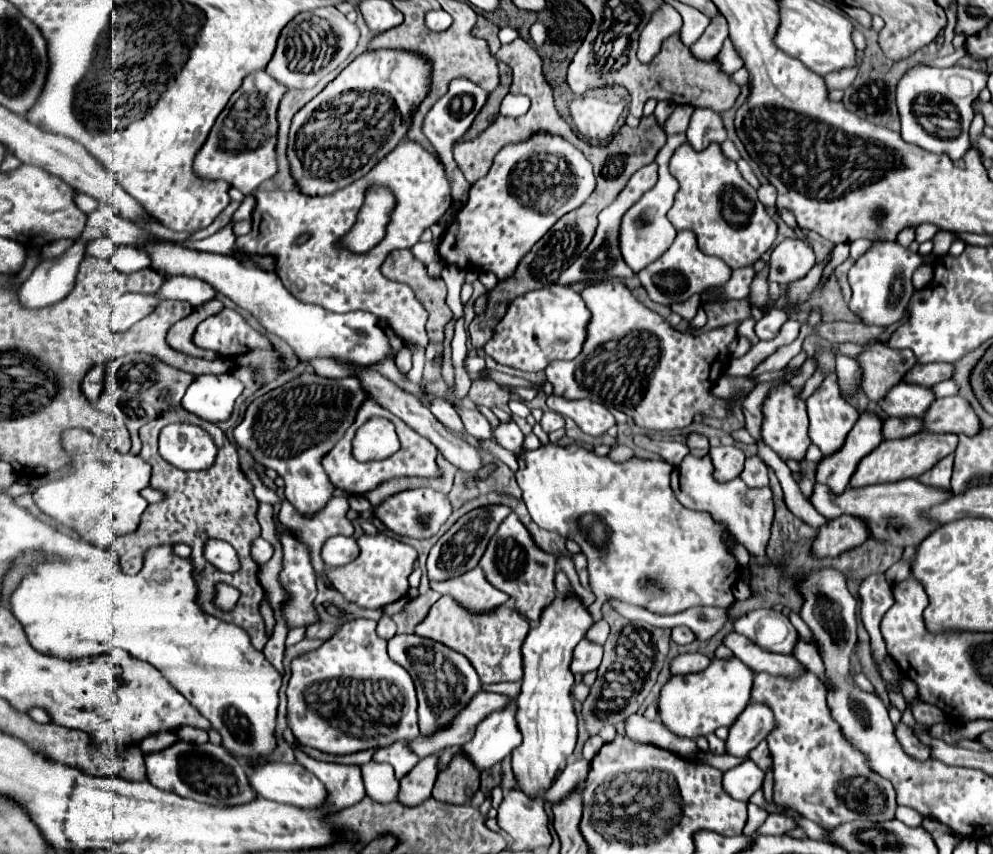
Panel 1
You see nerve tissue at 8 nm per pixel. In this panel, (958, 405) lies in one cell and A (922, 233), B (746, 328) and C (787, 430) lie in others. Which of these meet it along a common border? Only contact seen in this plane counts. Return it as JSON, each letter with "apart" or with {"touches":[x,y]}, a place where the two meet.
{"A":"apart","B":"apart","C":"apart"}

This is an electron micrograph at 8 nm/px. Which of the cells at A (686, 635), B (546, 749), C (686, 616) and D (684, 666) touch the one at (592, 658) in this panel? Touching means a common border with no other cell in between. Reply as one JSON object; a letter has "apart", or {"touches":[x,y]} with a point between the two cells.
{"A":"apart","B":{"touches":[572,656]},"C":"apart","D":"apart"}

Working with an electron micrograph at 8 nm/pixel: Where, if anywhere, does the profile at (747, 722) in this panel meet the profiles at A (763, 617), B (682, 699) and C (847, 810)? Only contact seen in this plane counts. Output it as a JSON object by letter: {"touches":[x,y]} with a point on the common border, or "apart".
{"A":"apart","B":{"touches":[739,714]},"C":{"touches":[771,712]}}

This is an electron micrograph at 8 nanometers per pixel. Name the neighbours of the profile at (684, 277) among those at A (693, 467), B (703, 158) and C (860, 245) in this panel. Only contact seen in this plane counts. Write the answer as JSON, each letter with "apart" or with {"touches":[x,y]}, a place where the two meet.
{"A":"apart","B":{"touches":[703,251]},"C":"apart"}

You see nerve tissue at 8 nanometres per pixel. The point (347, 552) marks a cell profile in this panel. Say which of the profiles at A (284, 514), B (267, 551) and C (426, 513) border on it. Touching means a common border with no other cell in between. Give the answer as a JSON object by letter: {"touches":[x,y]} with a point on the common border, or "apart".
{"A":{"touches":[325,542]},"B":"apart","C":"apart"}

